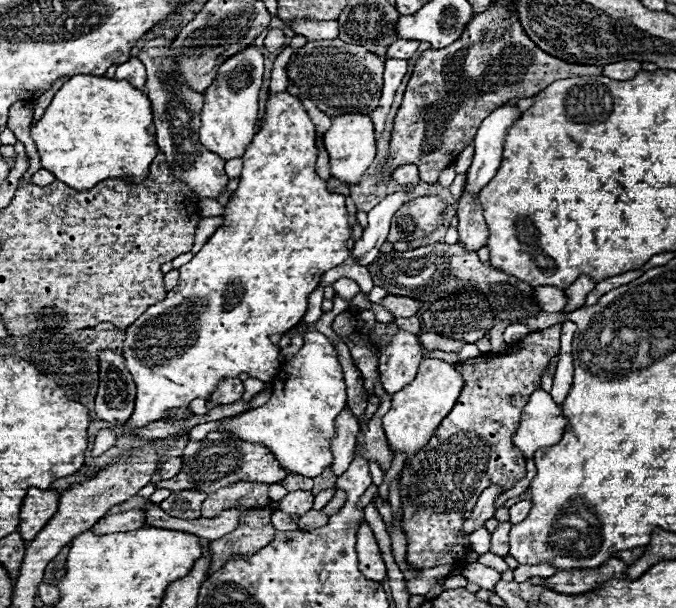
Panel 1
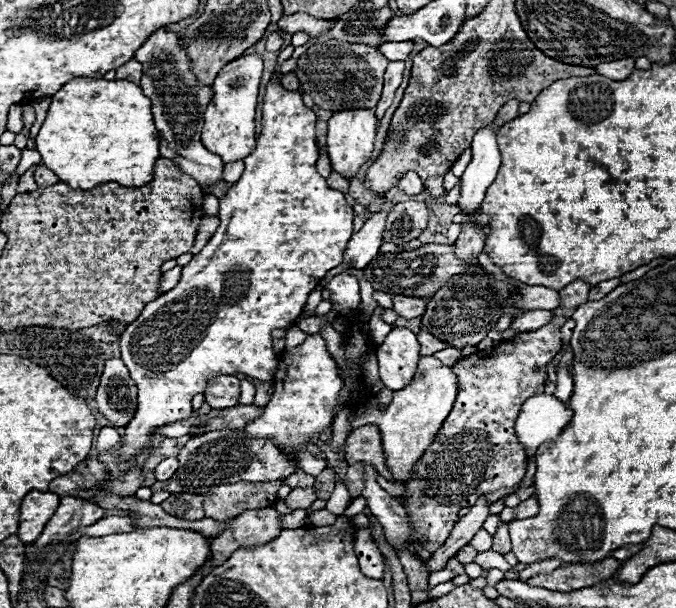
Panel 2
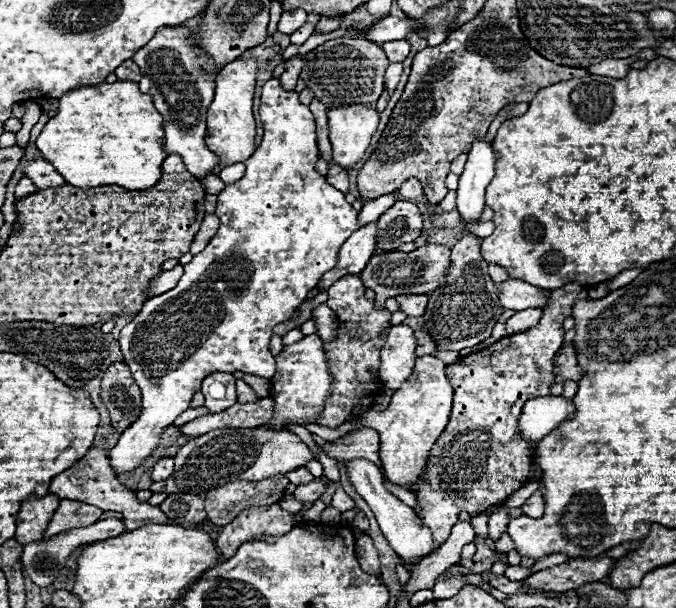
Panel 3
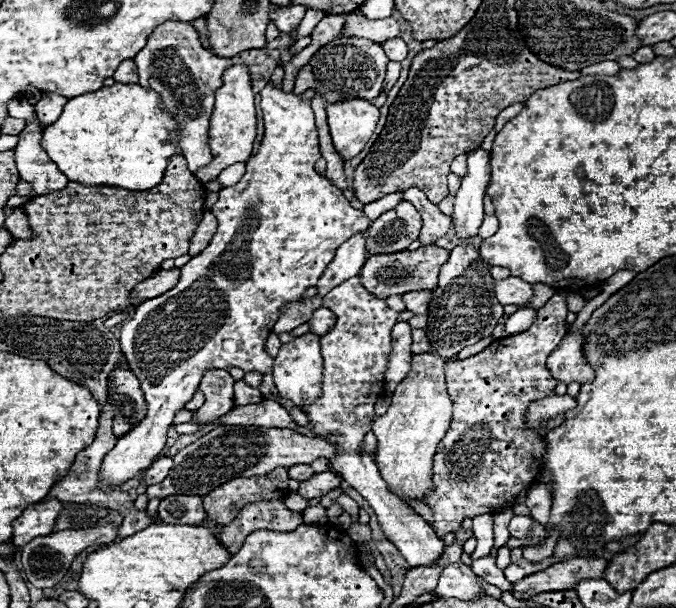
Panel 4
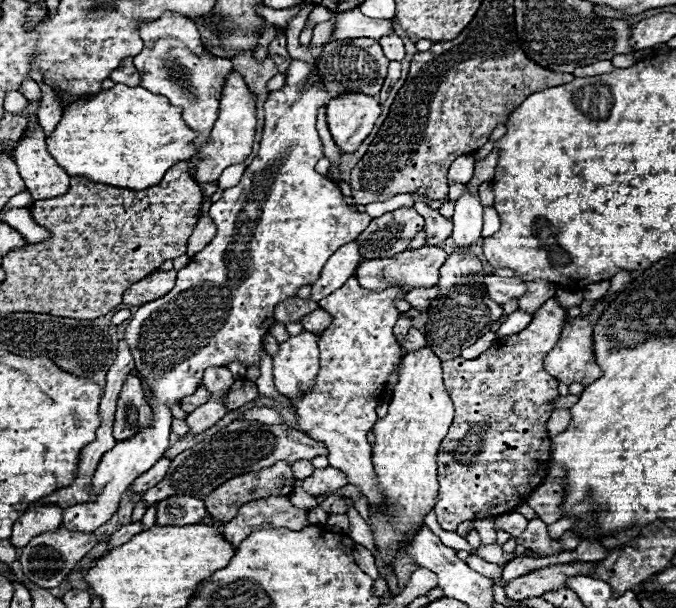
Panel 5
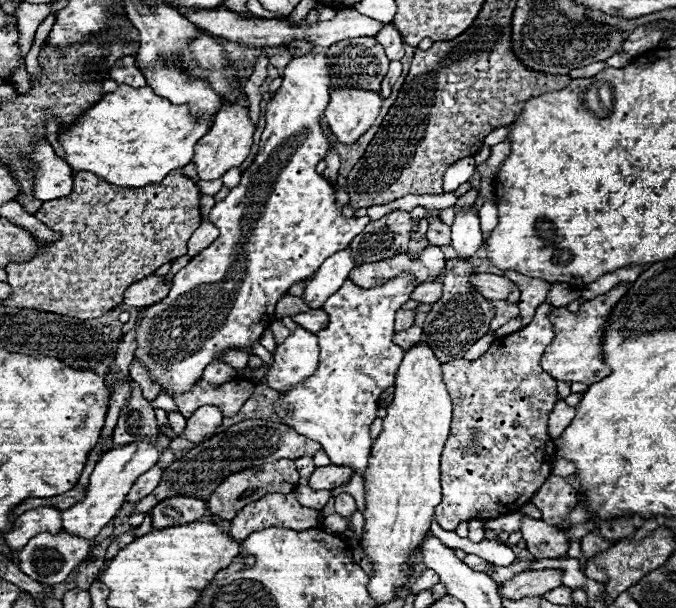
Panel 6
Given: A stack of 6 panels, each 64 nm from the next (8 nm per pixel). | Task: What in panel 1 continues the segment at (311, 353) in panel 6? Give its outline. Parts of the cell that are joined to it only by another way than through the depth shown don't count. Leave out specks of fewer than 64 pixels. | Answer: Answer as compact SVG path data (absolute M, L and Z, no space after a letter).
M308 328L308 332L304 332L304 346L302 350L294 356L294 360L286 362L276 380L274 380L274 390L272 396L266 404L258 406L258 408L250 408L244 414L238 416L230 416L230 418L220 418L220 420L212 420L212 422L204 422L198 424L190 430L188 434L188 442L198 442L198 440L206 440L206 436L210 432L226 432L242 442L252 442L252 444L262 444L264 448L268 448L274 458L282 464L282 468L286 472L298 472L300 476L310 476L316 478L320 476L330 464L332 464L332 438L336 436L336 416L346 408L346 384L344 384L344 376L342 376L342 366L338 362L338 350L332 346L332 342L320 334L314 328Z

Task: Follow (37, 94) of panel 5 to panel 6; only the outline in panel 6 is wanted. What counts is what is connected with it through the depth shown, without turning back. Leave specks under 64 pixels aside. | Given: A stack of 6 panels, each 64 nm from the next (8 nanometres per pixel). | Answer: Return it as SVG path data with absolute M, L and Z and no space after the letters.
M21 62L20 68L13 76L12 83L19 93L27 93L32 89L33 84L29 80L29 74L26 71L24 62Z

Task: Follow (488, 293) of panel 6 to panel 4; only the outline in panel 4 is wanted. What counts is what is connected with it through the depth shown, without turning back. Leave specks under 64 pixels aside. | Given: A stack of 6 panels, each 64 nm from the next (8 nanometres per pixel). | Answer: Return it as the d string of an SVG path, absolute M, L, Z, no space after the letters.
M510 276L506 280L496 280L494 290L496 290L496 298L502 306L514 304L518 308L524 308L534 296L532 284L520 280L520 278L514 278L514 276Z

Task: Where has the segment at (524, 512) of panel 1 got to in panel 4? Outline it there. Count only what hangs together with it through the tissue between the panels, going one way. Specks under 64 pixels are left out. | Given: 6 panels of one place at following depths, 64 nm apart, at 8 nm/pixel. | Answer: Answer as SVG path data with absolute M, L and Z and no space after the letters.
M538 484L534 486L530 492L528 492L528 498L526 498L526 506L530 510L530 516L540 522L540 524L546 524L548 522L548 516L550 516L550 486L548 484Z

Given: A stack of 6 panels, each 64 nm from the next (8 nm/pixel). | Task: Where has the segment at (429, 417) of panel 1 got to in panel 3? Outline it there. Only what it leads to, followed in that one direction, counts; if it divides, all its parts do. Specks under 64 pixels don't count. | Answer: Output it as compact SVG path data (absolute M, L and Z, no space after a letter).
M432 354L420 356L416 360L412 376L406 380L406 384L402 384L400 390L394 392L392 402L386 410L376 412L370 408L356 422L346 422L336 429L329 429L318 424L308 424L306 428L310 433L320 436L326 442L344 436L355 427L370 426L370 428L378 430L378 434L380 434L380 460L382 460L384 476L390 482L404 486L406 490L414 490L418 476L422 474L422 470L426 466L428 452L432 450L434 442L442 434L444 426L448 424L448 416L452 410L452 396L454 396L454 390L452 390L448 376L446 376L446 364Z

